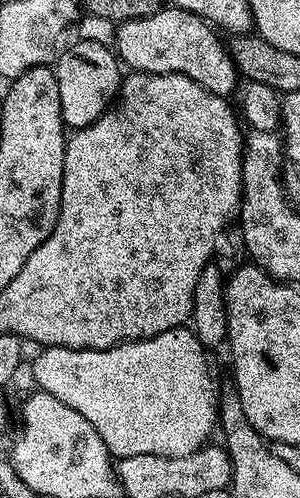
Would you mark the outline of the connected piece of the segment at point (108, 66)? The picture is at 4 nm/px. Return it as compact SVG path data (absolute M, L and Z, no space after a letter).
M80 39L74 43L58 53L53 71L57 78L57 90L61 90L63 123L68 129L78 130L97 122L97 118L101 118L112 107L119 95L121 64L116 53L106 44Z

